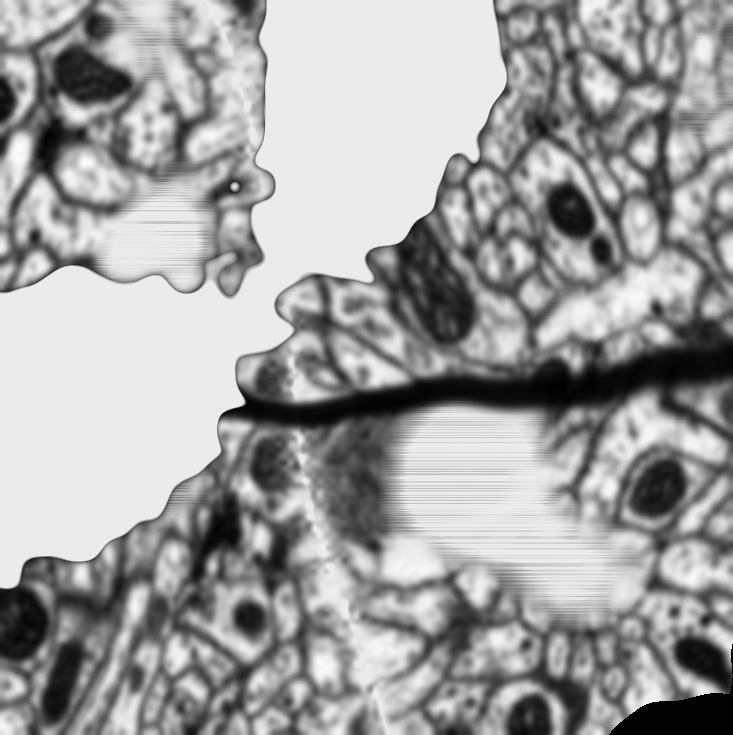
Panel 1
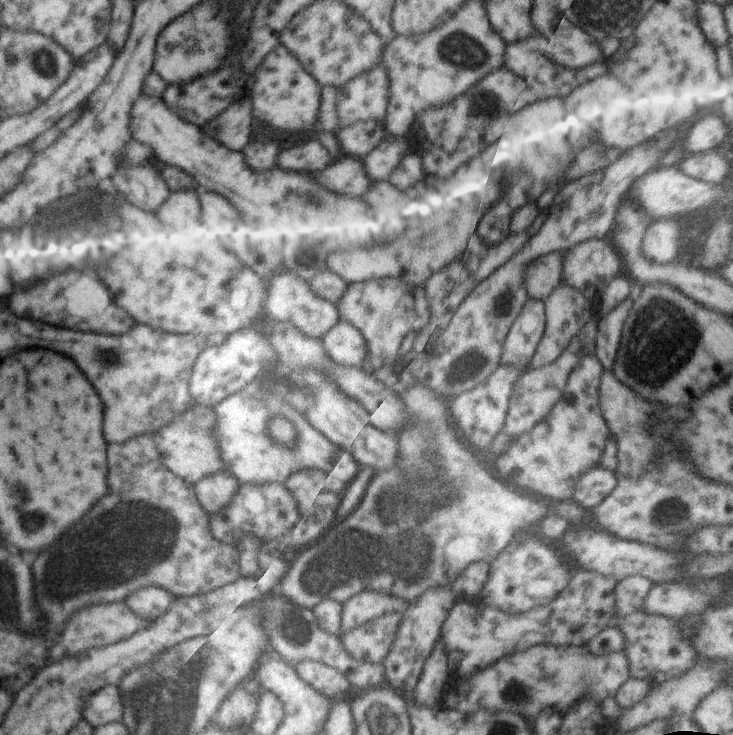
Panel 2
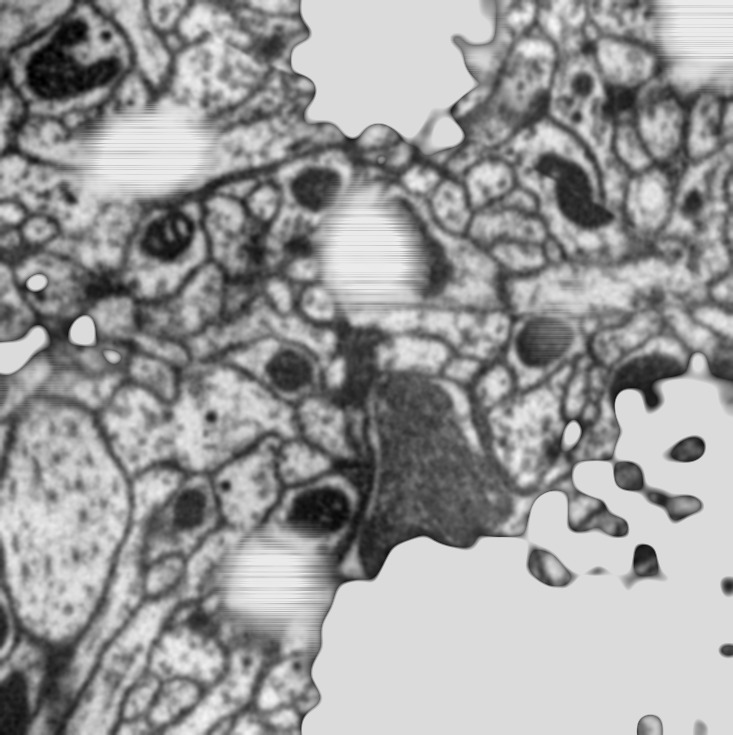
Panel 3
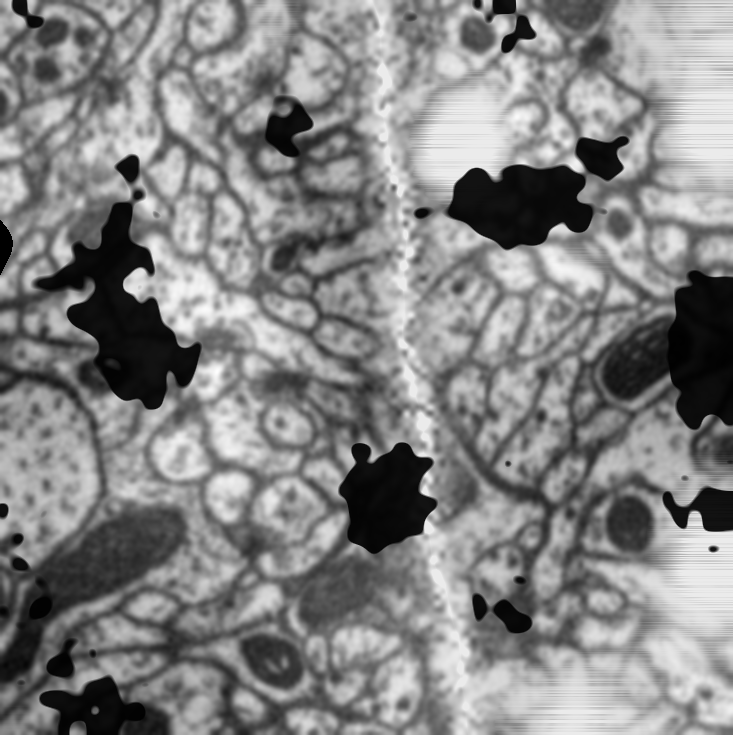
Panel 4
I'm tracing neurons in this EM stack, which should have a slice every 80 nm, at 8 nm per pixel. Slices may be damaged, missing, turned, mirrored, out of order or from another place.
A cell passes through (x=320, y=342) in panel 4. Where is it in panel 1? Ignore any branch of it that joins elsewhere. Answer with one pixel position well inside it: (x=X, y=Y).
(x=368, y=372)

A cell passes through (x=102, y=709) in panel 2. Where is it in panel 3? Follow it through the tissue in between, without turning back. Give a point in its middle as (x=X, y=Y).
(x=137, y=703)

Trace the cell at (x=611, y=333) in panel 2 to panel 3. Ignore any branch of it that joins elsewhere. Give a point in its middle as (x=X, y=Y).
(x=607, y=347)

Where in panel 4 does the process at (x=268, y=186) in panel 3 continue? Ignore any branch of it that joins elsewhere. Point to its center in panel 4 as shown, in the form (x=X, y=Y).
(x=278, y=160)

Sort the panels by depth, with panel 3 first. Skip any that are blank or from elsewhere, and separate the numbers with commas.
3, 1, 4, 2

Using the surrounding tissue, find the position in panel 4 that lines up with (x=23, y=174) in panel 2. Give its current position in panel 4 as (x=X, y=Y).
(x=56, y=160)

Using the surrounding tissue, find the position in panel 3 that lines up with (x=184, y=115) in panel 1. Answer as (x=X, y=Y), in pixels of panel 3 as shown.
(x=161, y=100)

